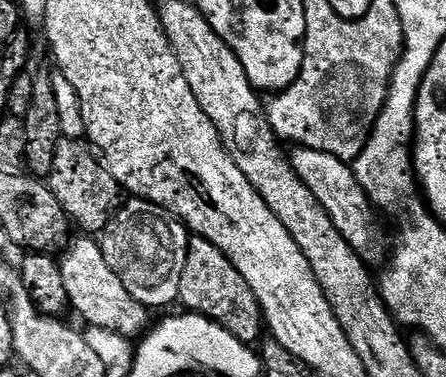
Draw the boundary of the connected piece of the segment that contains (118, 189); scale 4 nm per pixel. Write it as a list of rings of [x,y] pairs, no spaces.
[[[62,138],[60,145],[56,145],[56,158],[52,160],[48,186],[56,201],[60,201],[67,216],[77,226],[79,223],[86,233],[105,231],[124,202],[124,189],[112,177],[110,168],[99,158],[95,148],[86,139]]]

